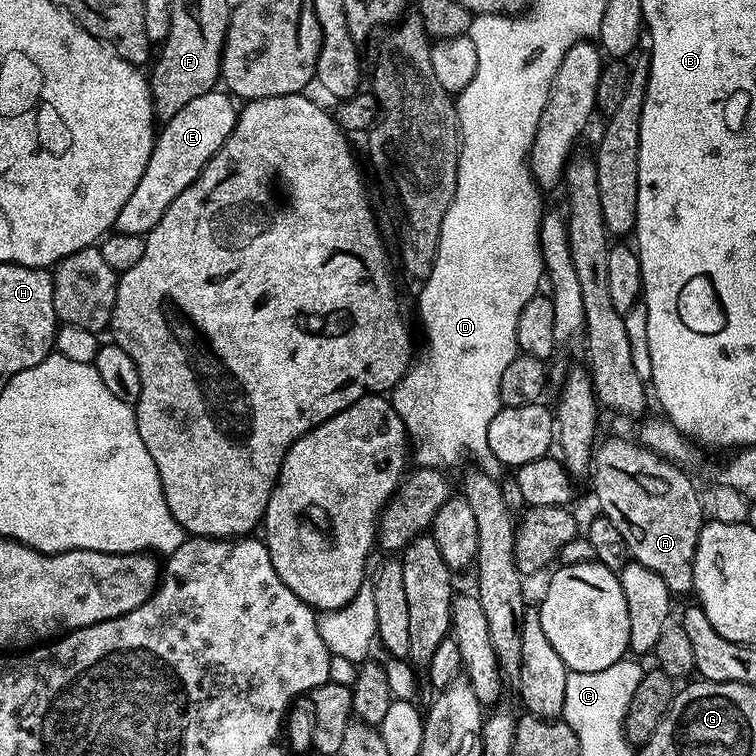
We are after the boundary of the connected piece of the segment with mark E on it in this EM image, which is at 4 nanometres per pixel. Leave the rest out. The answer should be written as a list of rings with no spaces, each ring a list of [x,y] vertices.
[[[213,90],[206,94],[198,94],[191,102],[186,102],[174,118],[163,121],[157,131],[156,142],[152,146],[150,162],[146,162],[146,170],[142,170],[142,178],[138,178],[138,186],[134,186],[134,194],[126,201],[126,206],[118,210],[115,231],[122,234],[144,236],[166,214],[166,206],[198,178],[206,162],[230,138],[236,125],[238,104],[227,91]]]

